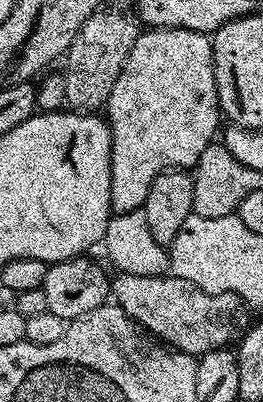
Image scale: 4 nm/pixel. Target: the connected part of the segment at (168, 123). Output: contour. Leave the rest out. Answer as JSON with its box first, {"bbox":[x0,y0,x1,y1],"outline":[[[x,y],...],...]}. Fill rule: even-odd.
{"bbox":[105,28,221,213],"outline":[[[184,28],[140,31],[137,42],[133,42],[133,50],[129,50],[129,58],[125,58],[121,74],[117,74],[117,82],[113,82],[113,90],[105,105],[105,119],[111,125],[112,213],[138,212],[149,194],[149,186],[153,186],[162,172],[194,169],[205,146],[213,143],[220,131],[221,113],[211,36]]]}

